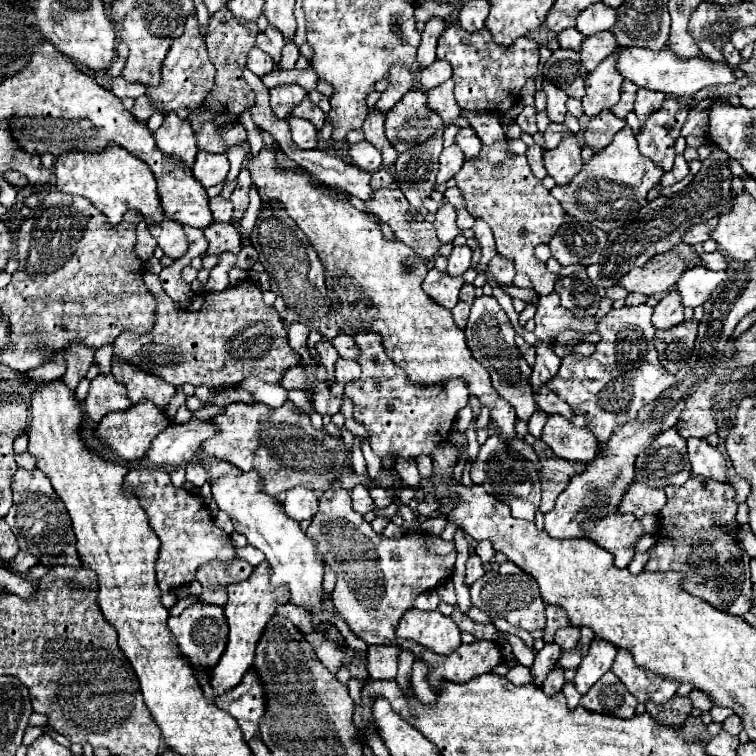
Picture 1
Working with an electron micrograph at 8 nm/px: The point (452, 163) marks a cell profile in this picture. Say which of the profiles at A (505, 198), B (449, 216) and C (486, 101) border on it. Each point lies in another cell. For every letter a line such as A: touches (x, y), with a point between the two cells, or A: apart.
A: touches (461, 167)
B: apart
C: apart

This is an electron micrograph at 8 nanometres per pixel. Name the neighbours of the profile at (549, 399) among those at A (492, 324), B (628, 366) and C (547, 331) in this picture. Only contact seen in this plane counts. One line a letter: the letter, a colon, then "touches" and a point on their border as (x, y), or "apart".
A: touches (534, 400)
B: touches (560, 398)
C: apart

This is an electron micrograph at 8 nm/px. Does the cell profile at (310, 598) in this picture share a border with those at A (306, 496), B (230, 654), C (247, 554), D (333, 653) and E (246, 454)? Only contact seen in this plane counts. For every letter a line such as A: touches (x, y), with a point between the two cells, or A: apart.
A: touches (286, 513)
B: touches (276, 585)
C: touches (258, 549)
D: touches (320, 632)
E: touches (266, 491)

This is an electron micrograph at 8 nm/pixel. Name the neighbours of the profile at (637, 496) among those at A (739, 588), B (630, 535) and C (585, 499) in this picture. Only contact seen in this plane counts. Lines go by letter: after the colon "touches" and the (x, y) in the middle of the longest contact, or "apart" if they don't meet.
A: touches (666, 500)
B: touches (630, 514)
C: touches (623, 496)

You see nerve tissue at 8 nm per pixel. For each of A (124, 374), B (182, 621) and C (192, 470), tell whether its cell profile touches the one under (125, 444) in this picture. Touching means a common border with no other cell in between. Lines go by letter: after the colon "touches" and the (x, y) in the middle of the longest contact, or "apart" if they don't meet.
A: touches (150, 401)
B: apart
C: apart

